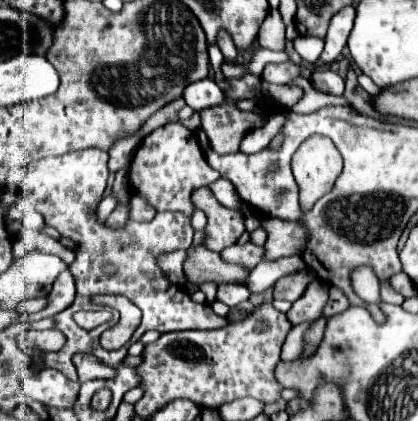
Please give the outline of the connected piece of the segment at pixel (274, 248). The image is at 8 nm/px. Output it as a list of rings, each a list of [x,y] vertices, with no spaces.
[[[267,218],[261,222],[267,230],[267,242],[265,242],[265,258],[283,258],[283,256],[299,256],[303,254],[303,248],[309,240],[307,228],[303,228],[301,222],[289,222],[279,218]]]

